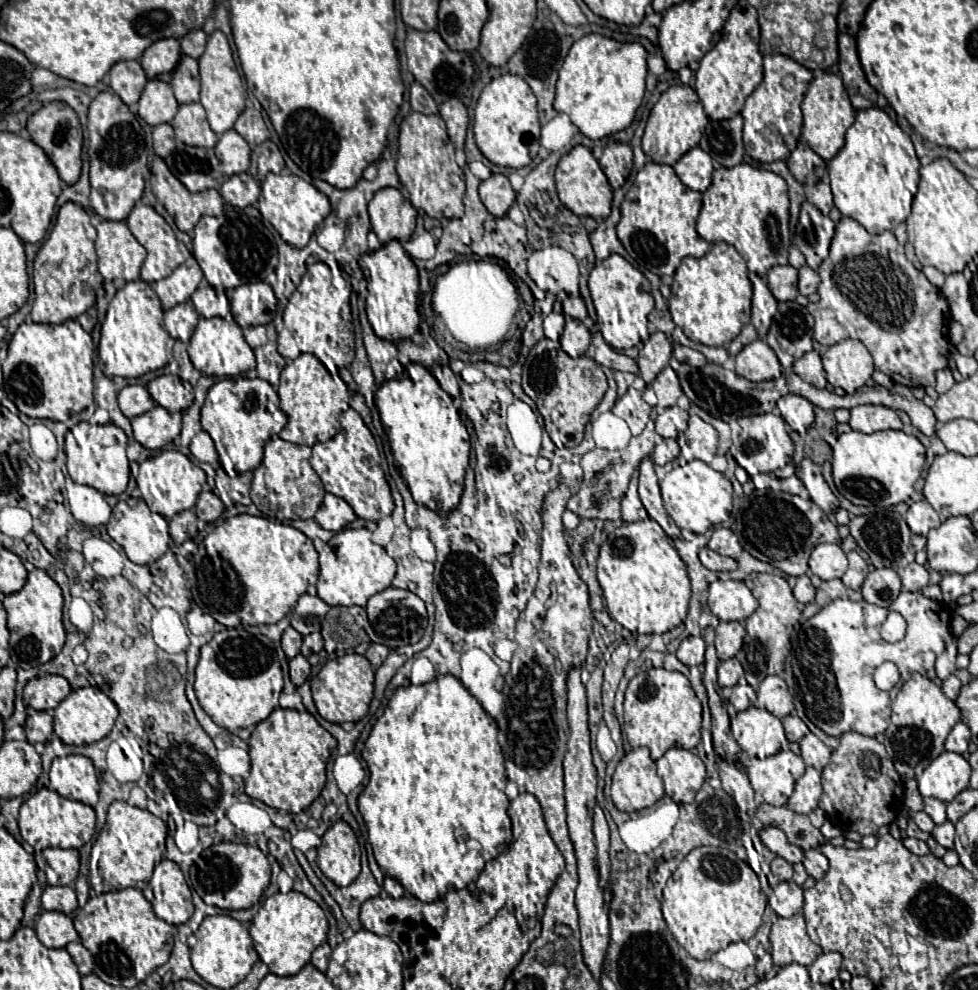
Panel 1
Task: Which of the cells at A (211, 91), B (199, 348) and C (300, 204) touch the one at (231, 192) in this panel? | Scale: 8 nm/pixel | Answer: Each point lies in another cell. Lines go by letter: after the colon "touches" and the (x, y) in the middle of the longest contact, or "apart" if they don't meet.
A: apart
B: apart
C: touches (260, 191)

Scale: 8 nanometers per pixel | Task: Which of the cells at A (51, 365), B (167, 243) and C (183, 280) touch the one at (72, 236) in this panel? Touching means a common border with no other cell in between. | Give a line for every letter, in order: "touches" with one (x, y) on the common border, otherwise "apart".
A: touches (51, 323)
B: apart
C: apart

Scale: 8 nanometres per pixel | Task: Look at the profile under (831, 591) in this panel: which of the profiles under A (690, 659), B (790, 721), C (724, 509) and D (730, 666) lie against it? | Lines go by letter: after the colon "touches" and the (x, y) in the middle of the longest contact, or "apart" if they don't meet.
A: apart
B: apart
C: apart
D: apart

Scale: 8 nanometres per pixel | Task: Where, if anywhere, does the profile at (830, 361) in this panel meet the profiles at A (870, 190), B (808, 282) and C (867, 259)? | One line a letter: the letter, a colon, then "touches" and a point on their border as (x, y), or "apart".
A: apart
B: apart
C: touches (863, 346)

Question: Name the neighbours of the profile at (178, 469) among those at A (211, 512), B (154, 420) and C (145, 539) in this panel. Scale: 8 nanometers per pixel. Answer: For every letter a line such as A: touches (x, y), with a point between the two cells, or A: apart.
A: touches (197, 498)
B: touches (161, 449)
C: touches (153, 510)

